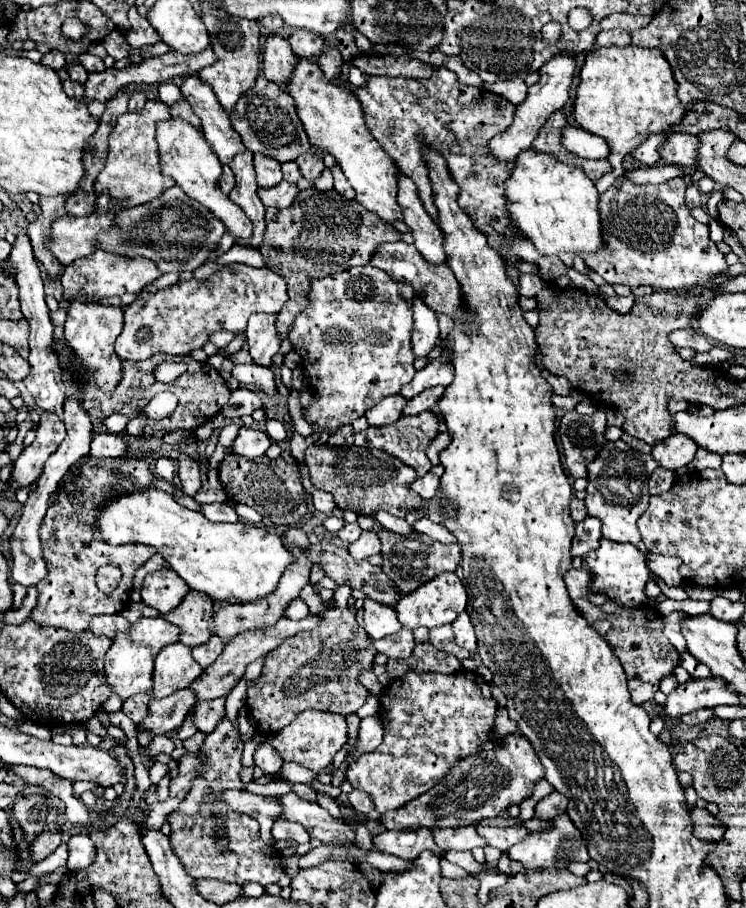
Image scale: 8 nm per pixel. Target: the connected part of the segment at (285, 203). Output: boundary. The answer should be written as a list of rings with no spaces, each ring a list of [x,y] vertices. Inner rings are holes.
[[[282,181],[282,183],[278,183],[278,185],[270,187],[270,189],[262,189],[260,187],[256,193],[262,199],[264,207],[278,207],[278,209],[282,209],[282,207],[290,207],[292,205],[294,197],[298,195],[298,187],[294,183]]]

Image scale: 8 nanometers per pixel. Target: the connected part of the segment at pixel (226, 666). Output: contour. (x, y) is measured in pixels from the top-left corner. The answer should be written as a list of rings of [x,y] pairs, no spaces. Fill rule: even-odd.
[[[308,615],[308,617],[300,619],[300,621],[292,621],[292,619],[288,619],[288,617],[282,617],[276,625],[272,625],[272,627],[266,629],[266,631],[254,631],[254,633],[238,635],[236,639],[232,639],[232,641],[224,647],[222,655],[220,655],[210,667],[206,667],[206,669],[202,671],[202,675],[200,675],[198,679],[194,679],[194,683],[190,683],[190,689],[192,689],[194,697],[196,697],[196,701],[226,697],[226,695],[230,693],[230,689],[244,677],[244,669],[246,669],[252,661],[256,661],[258,657],[262,657],[262,655],[266,655],[268,651],[276,649],[284,639],[296,635],[298,631],[314,629],[318,623],[320,623],[320,617],[318,617],[318,615]]]

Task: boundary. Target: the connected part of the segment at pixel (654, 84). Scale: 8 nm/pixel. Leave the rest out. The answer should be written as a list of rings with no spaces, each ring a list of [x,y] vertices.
[[[628,45],[628,47],[598,47],[598,49],[588,51],[586,63],[580,69],[580,83],[576,89],[572,117],[578,123],[578,127],[582,127],[584,131],[590,131],[598,137],[604,137],[608,141],[608,147],[610,147],[608,161],[612,163],[614,173],[608,173],[602,179],[594,181],[594,185],[598,187],[598,193],[604,193],[610,187],[610,183],[614,183],[614,179],[624,173],[622,161],[624,161],[626,153],[636,149],[652,133],[668,133],[670,125],[680,123],[684,113],[686,113],[686,109],[680,103],[680,99],[676,97],[676,81],[674,81],[672,69],[666,63],[666,59],[662,57],[660,49],[642,49],[642,47]]]

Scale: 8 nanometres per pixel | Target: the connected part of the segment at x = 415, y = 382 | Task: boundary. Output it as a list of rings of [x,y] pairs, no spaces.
[[[438,357],[436,361],[428,363],[422,371],[416,371],[414,379],[406,387],[402,387],[400,395],[404,395],[406,399],[412,399],[414,395],[418,395],[424,389],[430,389],[430,387],[436,387],[436,385],[448,387],[452,383],[452,379],[454,379],[452,363],[444,357]]]

